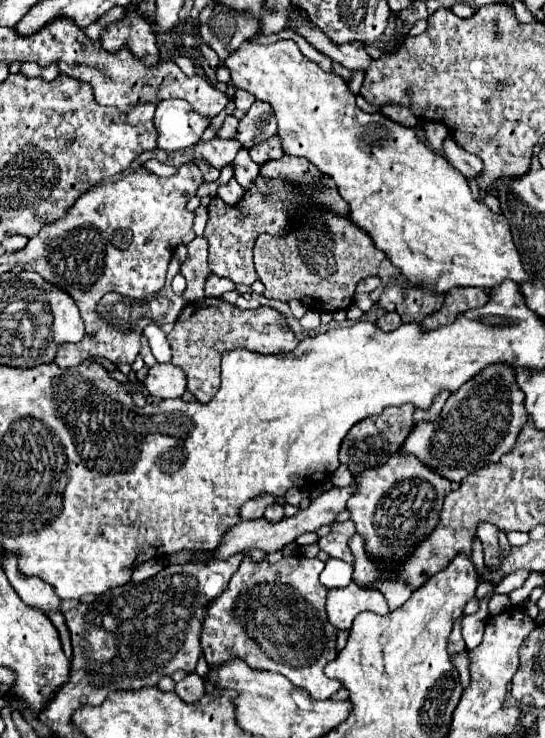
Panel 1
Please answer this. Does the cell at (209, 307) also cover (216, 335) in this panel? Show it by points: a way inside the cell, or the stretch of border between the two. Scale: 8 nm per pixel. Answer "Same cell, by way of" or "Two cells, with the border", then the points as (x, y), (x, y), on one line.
Same cell, by way of (209, 322)

